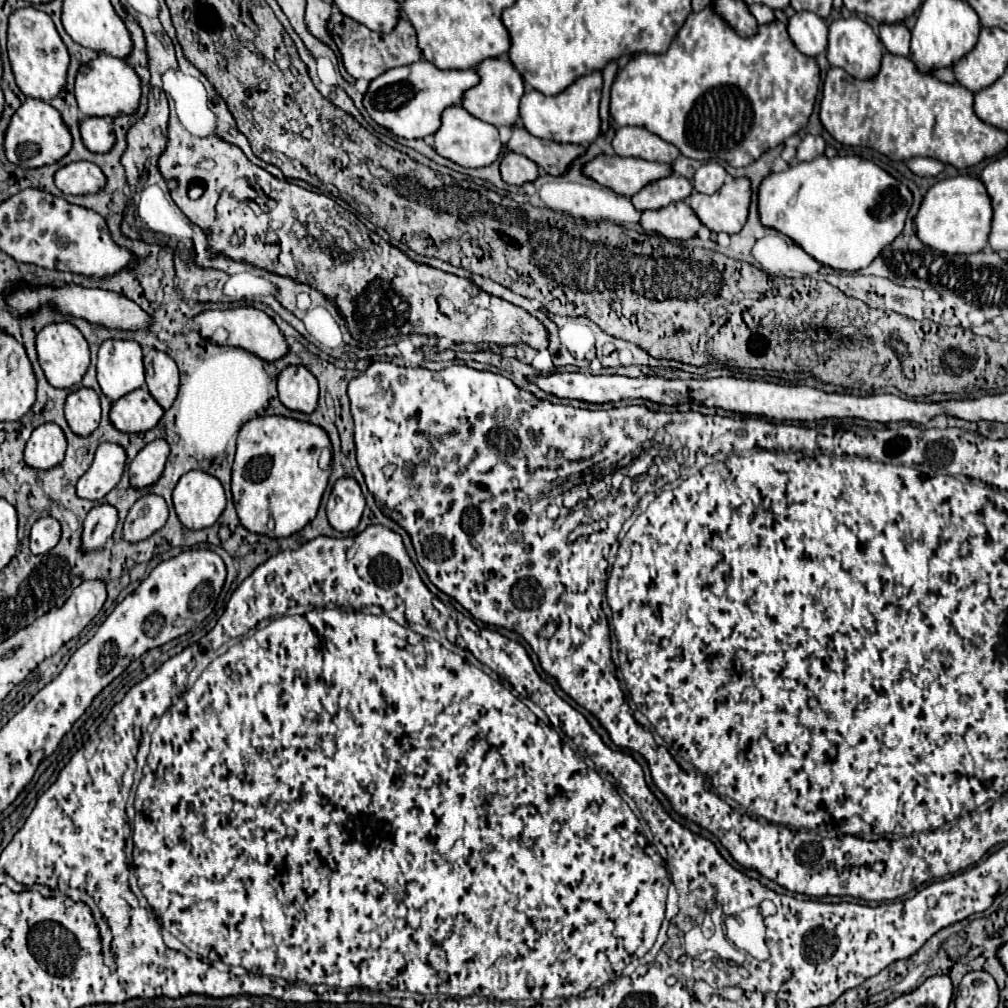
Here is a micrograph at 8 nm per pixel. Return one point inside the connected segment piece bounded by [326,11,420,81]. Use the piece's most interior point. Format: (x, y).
(366, 54)

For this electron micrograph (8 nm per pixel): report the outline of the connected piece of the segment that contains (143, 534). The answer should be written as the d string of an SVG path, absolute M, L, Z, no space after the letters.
M146 495L138 499L132 509L128 511L128 517L124 521L124 541L138 543L154 535L158 529L164 527L168 519L168 507L166 501L158 495Z

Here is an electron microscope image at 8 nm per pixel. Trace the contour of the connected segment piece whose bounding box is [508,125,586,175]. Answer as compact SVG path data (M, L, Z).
M518 125L512 127L512 137L508 141L508 149L528 157L548 175L562 175L566 171L566 167L578 155L582 155L586 151L580 145L566 145L566 143L538 139L538 137L530 135L524 127L518 127Z

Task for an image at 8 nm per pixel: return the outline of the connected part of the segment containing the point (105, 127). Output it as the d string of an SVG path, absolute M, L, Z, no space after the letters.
M84 117L78 121L82 143L94 153L106 153L114 143L114 131L108 117Z

